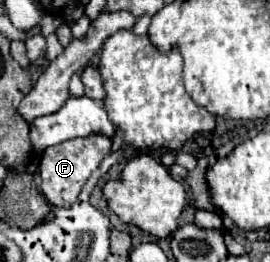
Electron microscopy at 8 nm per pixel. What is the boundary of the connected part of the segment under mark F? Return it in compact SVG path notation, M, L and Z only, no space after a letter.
M89 135L89 137L77 137L69 139L65 143L47 147L41 153L39 161L39 171L41 171L41 191L47 197L47 201L55 207L71 207L77 201L77 195L85 181L91 177L91 173L101 165L101 161L109 155L111 151L111 139L105 139L103 135Z

